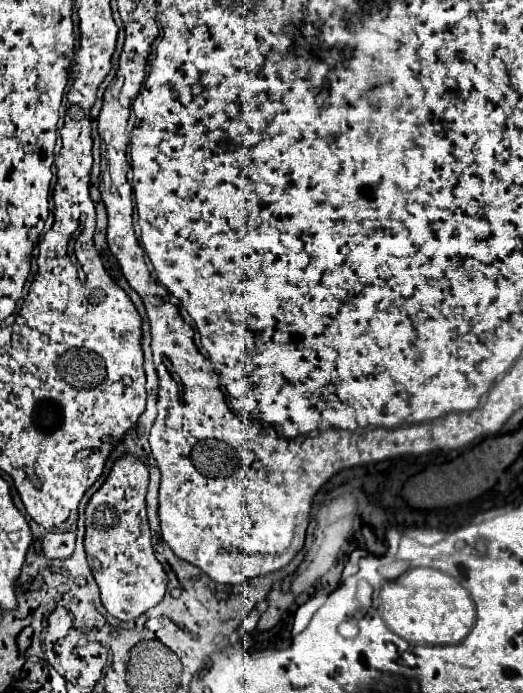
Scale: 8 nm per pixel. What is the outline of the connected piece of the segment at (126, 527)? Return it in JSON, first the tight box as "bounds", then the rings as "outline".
{"bounds":[85,454,167,620],"outline":[[[127,454],[115,462],[103,486],[91,496],[85,512],[85,552],[101,590],[105,610],[117,620],[135,620],[161,602],[167,574],[157,562],[151,546],[151,532],[145,512],[149,468]]]}

